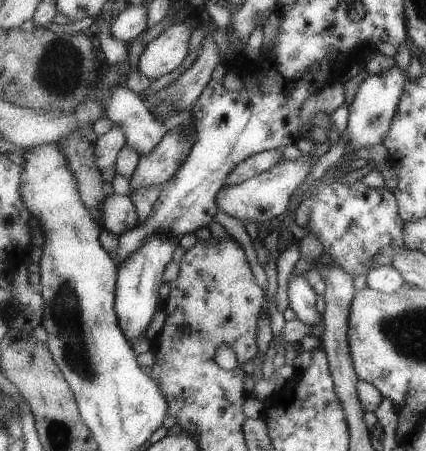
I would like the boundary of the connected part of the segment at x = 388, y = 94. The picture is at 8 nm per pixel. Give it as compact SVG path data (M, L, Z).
M394 65L384 75L369 75L358 85L353 102L349 106L349 117L347 133L349 141L355 147L376 147L382 144L388 131L390 123L393 122L394 115L398 111L398 103L401 102L402 94L405 93L404 87L408 81L407 71Z

